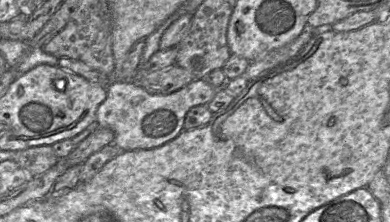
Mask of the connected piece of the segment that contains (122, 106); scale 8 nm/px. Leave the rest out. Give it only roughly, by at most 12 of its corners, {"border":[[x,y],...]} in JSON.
{"border":[[194,79],[170,94],[114,80],[96,121],[121,150],[163,145],[219,88]]}

